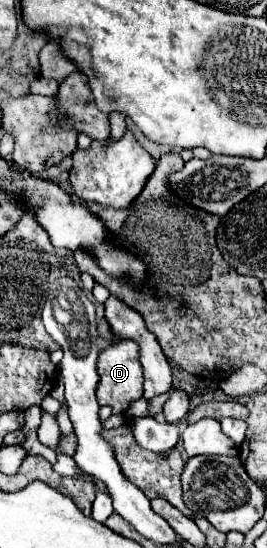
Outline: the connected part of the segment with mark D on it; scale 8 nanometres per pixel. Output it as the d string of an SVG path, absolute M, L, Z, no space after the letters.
M121 340L117 344L109 344L103 352L99 352L97 372L99 372L97 402L99 406L111 406L113 414L123 414L129 402L139 400L143 396L143 368L139 362L137 342Z

